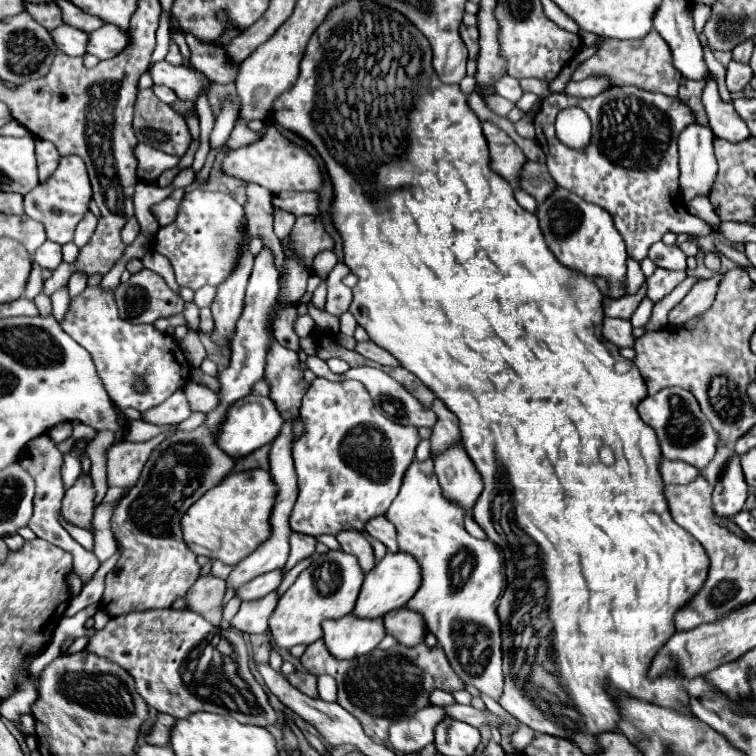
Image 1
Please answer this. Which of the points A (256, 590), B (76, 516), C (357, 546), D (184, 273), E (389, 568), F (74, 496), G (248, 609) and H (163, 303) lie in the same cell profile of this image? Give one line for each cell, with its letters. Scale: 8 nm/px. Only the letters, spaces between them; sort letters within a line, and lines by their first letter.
A
B F
C
D
E
G
H

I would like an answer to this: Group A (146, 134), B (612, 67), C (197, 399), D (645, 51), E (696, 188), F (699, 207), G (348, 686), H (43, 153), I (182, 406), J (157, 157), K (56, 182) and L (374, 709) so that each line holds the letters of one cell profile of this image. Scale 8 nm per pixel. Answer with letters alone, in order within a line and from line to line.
A
B D
C
E
F
G L
H
I
J
K

